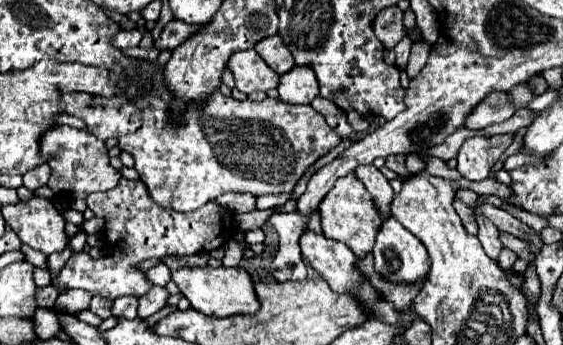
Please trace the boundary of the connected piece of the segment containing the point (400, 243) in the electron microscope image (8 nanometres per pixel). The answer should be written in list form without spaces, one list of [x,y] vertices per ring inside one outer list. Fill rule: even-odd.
[[[389,217],[381,225],[371,253],[375,257],[375,269],[385,279],[389,279],[393,283],[411,283],[415,279],[421,279],[429,273],[429,267],[431,267],[431,259],[429,259],[429,253],[427,253],[425,245],[393,217]]]

